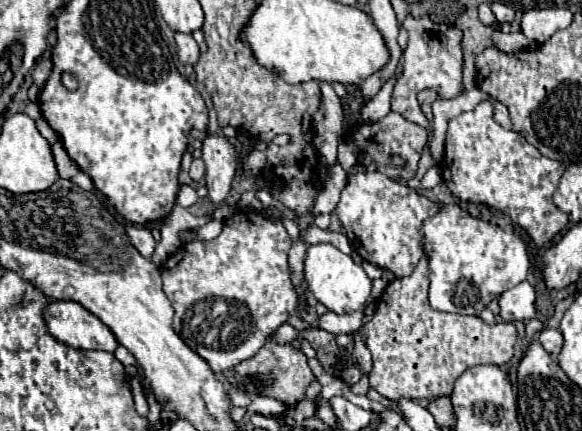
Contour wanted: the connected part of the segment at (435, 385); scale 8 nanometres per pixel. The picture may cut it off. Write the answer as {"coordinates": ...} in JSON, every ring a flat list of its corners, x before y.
{"coordinates":[[427,256,407,278,395,278,387,284,375,304,375,314,359,328,363,344,371,352,373,366,368,373,370,386,389,400,433,400,449,396,453,382,471,366,503,366,513,356,517,330,509,322,485,324,479,316,461,316,435,312,427,304,429,272]]}

